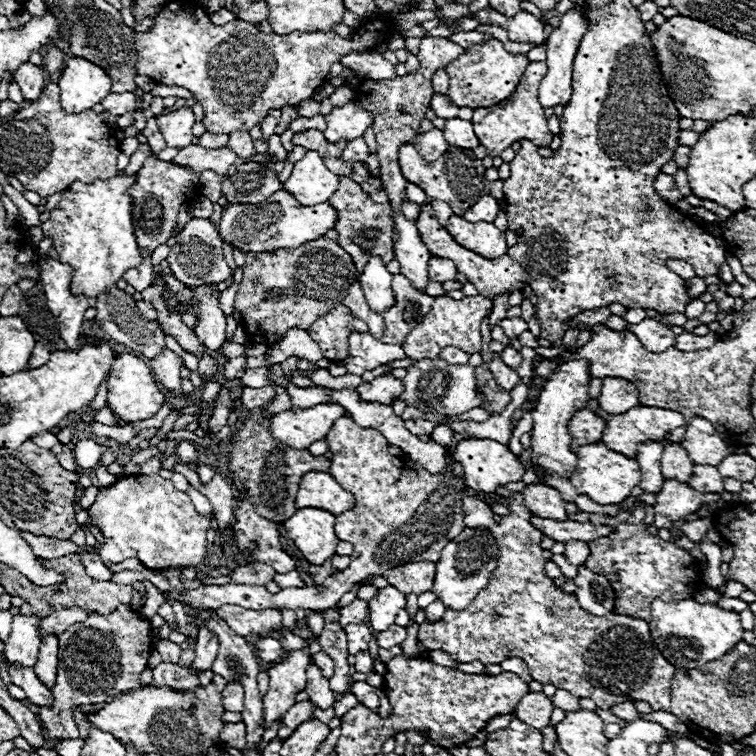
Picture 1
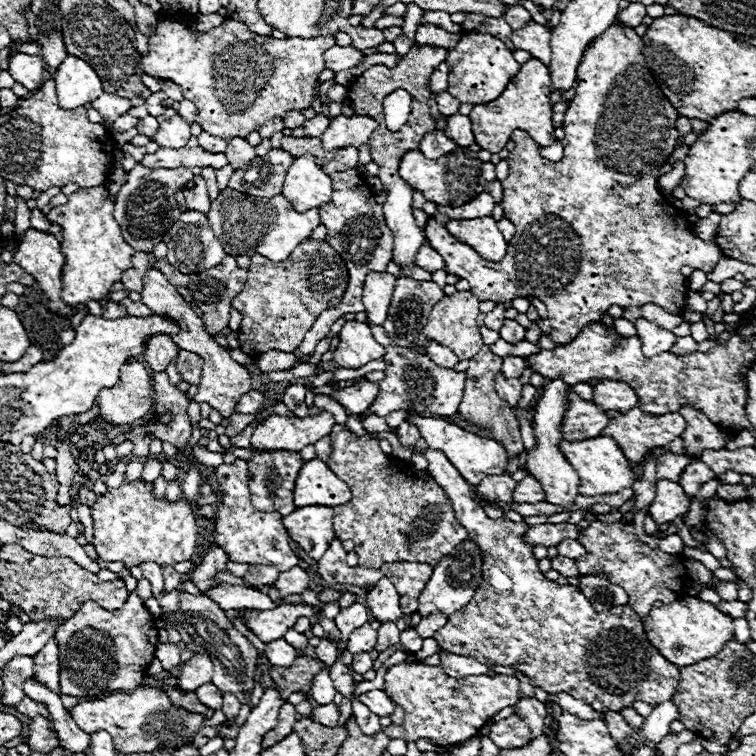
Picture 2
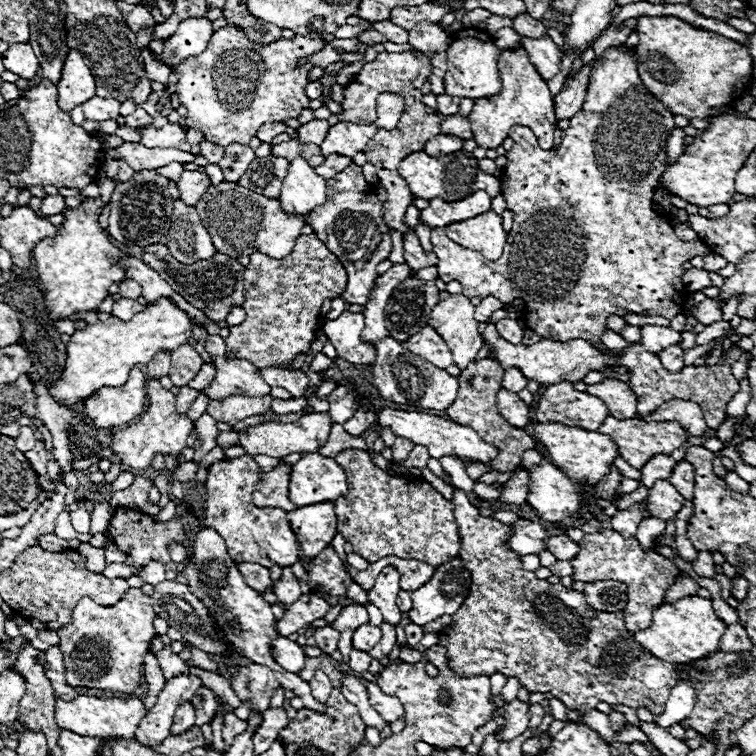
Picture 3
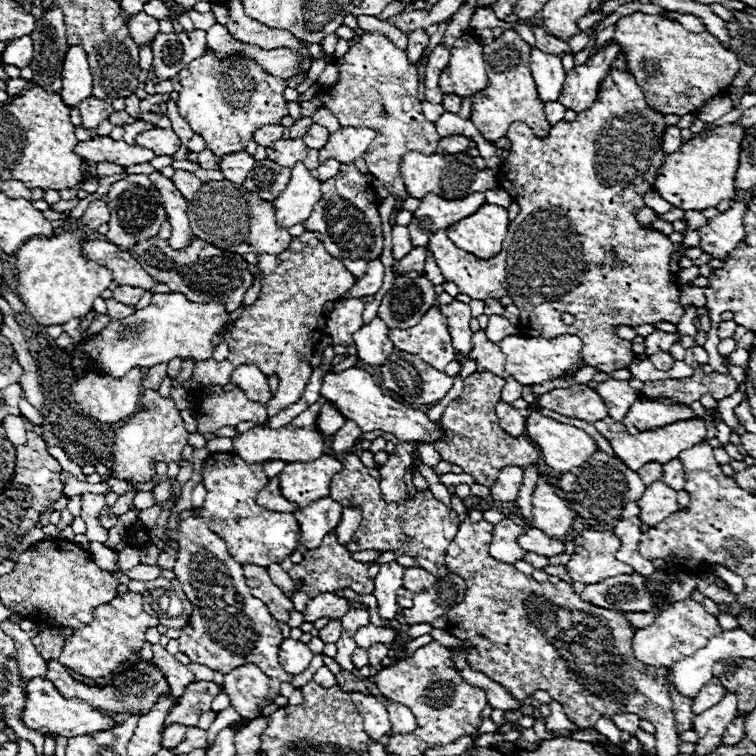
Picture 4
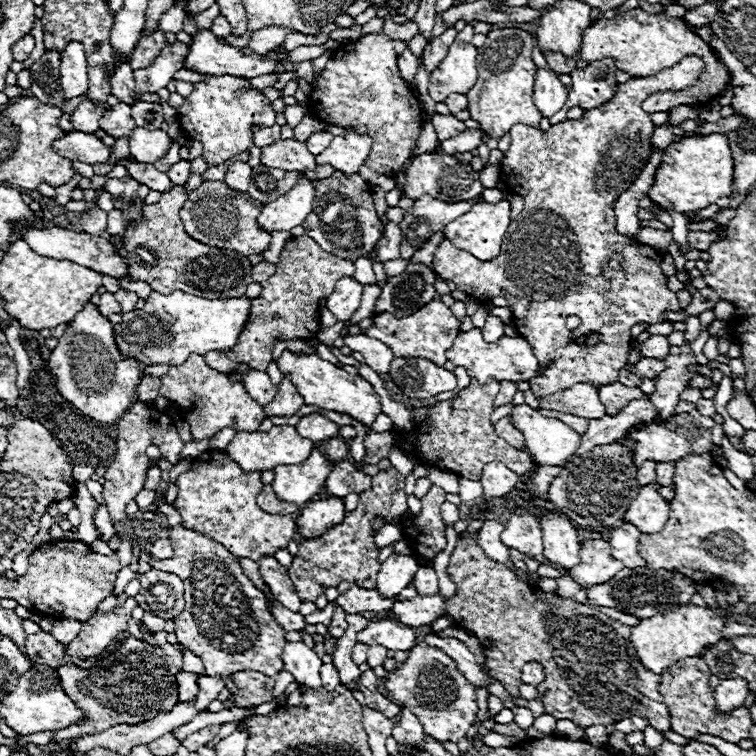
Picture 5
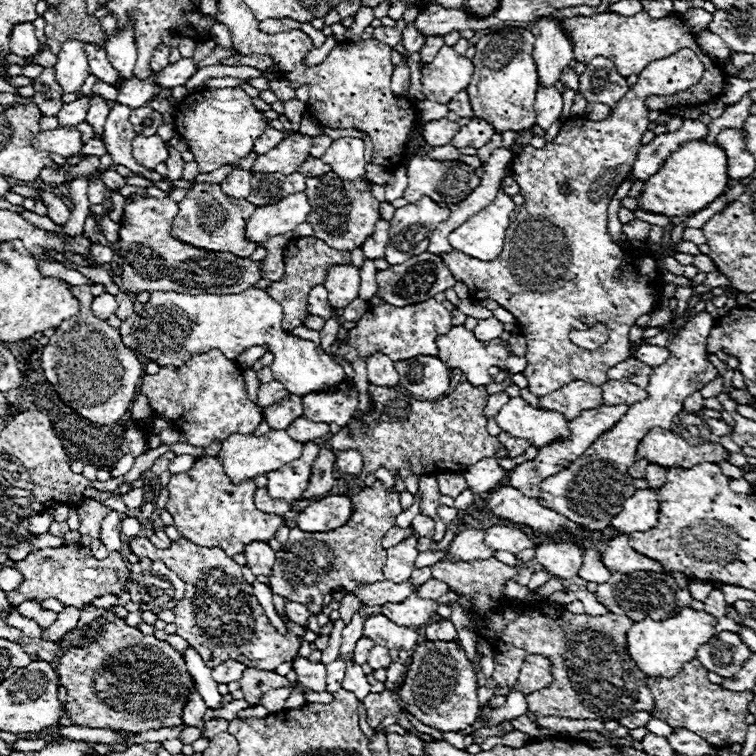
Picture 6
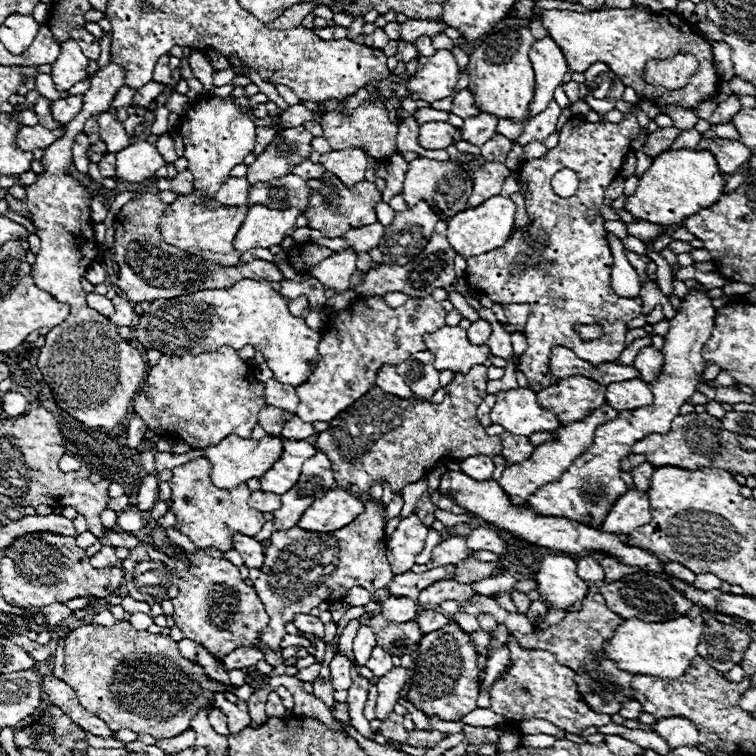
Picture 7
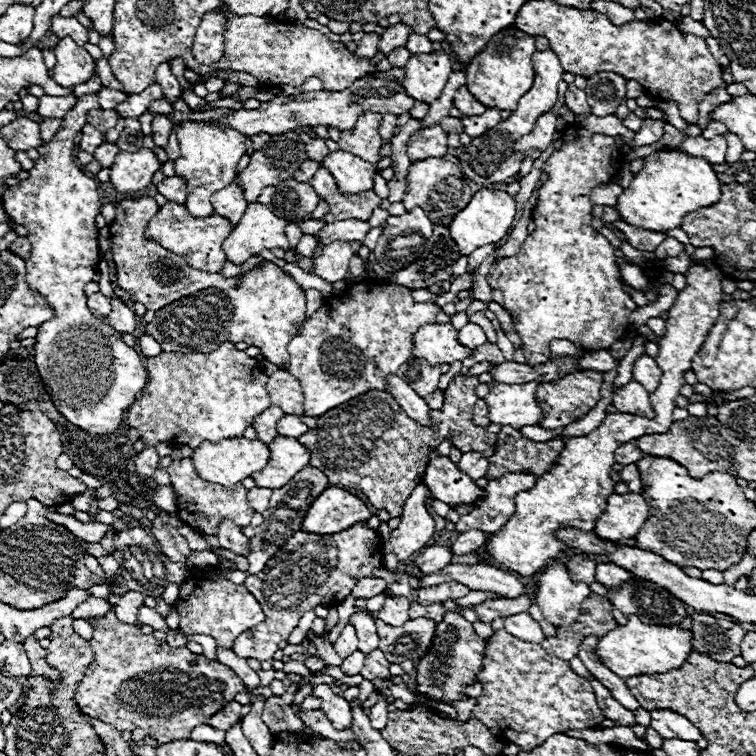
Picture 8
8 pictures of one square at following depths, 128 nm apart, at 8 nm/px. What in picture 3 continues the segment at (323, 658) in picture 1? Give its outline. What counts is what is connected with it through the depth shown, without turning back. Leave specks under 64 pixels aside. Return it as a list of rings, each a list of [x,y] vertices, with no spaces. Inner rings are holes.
[[[330,626],[316,628],[314,638],[316,638],[316,646],[318,646],[318,648],[320,648],[324,654],[332,654],[332,652],[336,650],[338,640],[340,640],[338,632],[334,632],[334,628],[330,628]]]

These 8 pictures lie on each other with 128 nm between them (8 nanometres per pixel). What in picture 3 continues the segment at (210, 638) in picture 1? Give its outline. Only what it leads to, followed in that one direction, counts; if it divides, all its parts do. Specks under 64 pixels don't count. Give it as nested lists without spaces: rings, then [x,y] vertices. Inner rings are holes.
[[[194,674],[176,676],[174,680],[168,680],[164,690],[158,694],[154,708],[142,718],[142,724],[138,724],[138,730],[134,734],[138,744],[146,748],[154,748],[162,744],[162,740],[170,736],[170,726],[172,726],[176,708],[188,702],[200,686],[202,682]]]

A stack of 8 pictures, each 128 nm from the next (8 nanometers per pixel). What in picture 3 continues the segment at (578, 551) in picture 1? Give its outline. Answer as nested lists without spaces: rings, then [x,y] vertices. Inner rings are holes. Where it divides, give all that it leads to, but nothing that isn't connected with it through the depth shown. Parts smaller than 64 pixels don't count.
[[[560,534],[560,536],[552,536],[546,540],[546,550],[552,552],[556,560],[572,560],[580,548],[566,534]]]

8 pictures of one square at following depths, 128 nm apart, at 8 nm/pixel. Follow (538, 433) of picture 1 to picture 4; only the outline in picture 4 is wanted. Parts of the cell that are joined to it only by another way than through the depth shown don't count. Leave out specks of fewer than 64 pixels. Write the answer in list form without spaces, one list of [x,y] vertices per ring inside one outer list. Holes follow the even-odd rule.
[[[540,478],[532,496],[532,518],[534,524],[546,532],[548,536],[556,536],[556,540],[568,542],[570,530],[574,522],[574,512],[566,506],[564,498],[558,496],[556,486],[548,482],[548,478]]]

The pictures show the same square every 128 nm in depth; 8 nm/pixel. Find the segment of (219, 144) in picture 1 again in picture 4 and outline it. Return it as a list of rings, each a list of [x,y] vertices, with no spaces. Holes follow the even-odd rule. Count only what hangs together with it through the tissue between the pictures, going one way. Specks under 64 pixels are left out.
[[[208,148],[198,154],[198,160],[196,160],[196,162],[198,162],[198,166],[204,168],[204,170],[218,170],[218,162],[214,160],[214,154],[212,154]]]

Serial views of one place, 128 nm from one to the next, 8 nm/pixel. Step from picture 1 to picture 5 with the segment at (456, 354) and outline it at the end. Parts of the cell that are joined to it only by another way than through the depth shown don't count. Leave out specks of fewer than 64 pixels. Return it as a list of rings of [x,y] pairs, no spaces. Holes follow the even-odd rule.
[[[432,300],[430,304],[422,306],[412,316],[404,316],[404,318],[394,318],[388,312],[374,314],[372,326],[364,330],[366,336],[378,338],[384,344],[388,344],[396,358],[426,358],[438,366],[442,366],[446,362],[444,354],[450,348],[450,344],[454,342],[454,338],[458,336],[458,332],[460,332],[458,320],[454,318],[452,310],[448,306],[444,306],[440,300]]]

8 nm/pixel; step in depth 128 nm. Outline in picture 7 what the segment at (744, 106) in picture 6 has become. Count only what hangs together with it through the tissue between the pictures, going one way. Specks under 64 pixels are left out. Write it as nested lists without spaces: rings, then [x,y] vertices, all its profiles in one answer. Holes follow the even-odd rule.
[[[732,122],[714,126],[714,128],[708,130],[704,136],[706,136],[706,138],[730,138],[730,140],[738,140],[738,132],[736,132],[736,128],[734,128]],[[684,130],[684,132],[670,144],[668,152],[670,152],[670,150],[678,150],[678,148],[696,148],[698,142],[700,142],[700,138],[702,138],[700,132],[696,132],[696,130]]]

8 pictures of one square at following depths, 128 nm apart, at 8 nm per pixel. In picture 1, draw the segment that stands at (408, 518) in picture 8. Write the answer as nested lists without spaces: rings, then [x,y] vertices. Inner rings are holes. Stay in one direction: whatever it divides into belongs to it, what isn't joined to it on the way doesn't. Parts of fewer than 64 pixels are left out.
[[[384,586],[378,594],[368,600],[370,608],[370,626],[374,632],[382,632],[394,624],[396,614],[406,606],[406,594],[398,592],[394,586]]]

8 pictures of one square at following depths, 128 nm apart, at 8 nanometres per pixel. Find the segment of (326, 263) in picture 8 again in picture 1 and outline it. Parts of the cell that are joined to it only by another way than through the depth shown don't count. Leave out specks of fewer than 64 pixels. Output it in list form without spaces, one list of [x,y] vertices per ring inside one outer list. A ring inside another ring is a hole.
[[[352,332],[348,336],[348,358],[342,360],[350,374],[364,374],[366,370],[378,368],[384,362],[406,358],[402,346],[384,344],[368,332]]]

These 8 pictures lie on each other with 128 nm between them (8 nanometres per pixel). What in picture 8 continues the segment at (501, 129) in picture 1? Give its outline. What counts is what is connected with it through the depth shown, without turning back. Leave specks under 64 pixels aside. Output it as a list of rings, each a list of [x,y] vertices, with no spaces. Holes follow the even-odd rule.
[[[510,26],[498,32],[486,48],[468,64],[466,68],[466,88],[474,94],[478,102],[486,108],[500,108],[512,110],[518,104],[520,96],[524,96],[534,82],[534,68],[532,68],[532,54],[536,52],[534,38],[524,34],[522,30]]]

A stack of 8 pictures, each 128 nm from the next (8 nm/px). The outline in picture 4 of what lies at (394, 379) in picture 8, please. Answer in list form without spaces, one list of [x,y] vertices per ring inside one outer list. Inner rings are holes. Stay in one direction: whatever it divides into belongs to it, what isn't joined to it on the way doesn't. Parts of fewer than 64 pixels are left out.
[[[374,318],[354,334],[354,348],[362,362],[382,366],[382,360],[394,352],[394,344],[388,340],[388,326],[380,318]]]

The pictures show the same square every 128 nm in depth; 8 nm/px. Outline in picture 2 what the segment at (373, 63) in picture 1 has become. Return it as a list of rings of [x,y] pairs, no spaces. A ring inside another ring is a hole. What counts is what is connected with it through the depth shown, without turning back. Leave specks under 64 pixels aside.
[[[334,46],[334,48],[328,48],[326,54],[324,54],[326,68],[330,68],[330,70],[334,70],[334,72],[352,68],[352,66],[356,66],[362,58],[364,58],[364,54],[360,54],[360,50],[356,50],[354,46]]]

